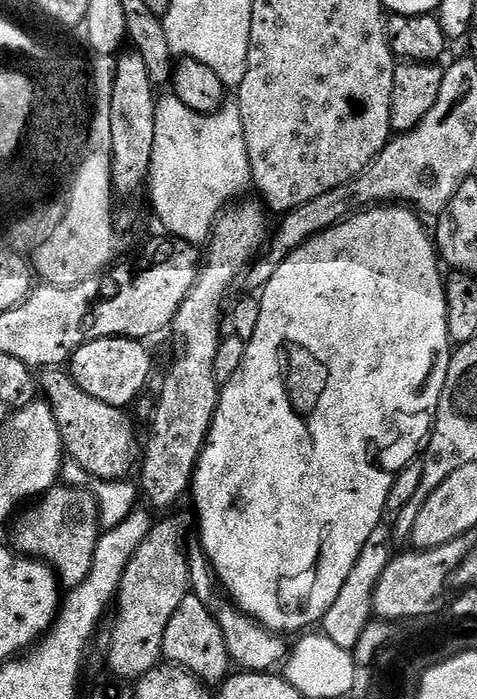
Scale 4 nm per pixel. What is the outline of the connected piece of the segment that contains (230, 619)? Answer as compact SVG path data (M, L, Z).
M192 542L186 548L188 554L188 579L191 595L197 596L210 610L210 614L218 622L222 630L222 638L226 638L226 650L229 661L237 664L237 669L246 672L271 673L283 665L289 651L289 645L284 645L285 637L262 627L257 620L250 619L241 612L227 595L222 591L220 581L216 578L216 571L212 568L210 558L204 552L199 542Z

